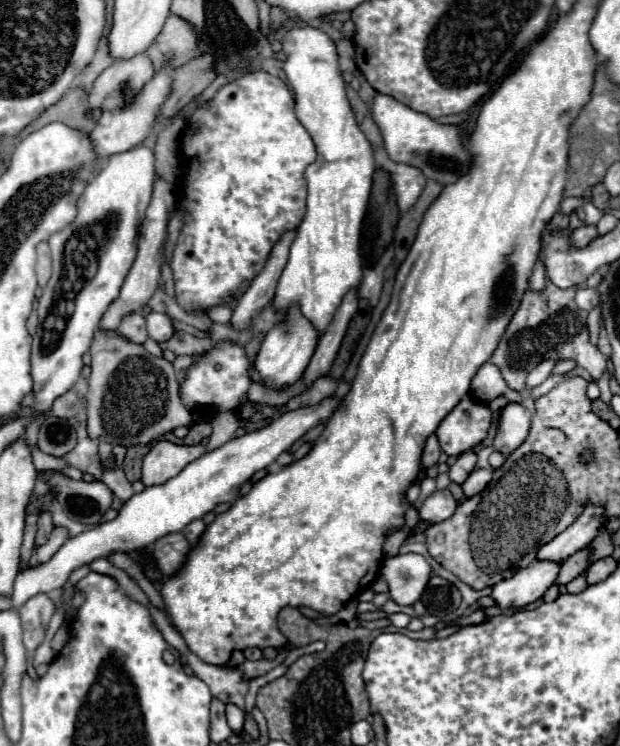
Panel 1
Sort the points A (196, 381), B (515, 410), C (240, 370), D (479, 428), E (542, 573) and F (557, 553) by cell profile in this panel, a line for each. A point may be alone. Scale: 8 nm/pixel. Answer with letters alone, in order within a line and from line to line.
A C
B
D
E
F

